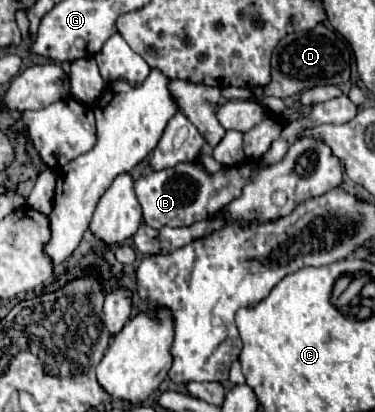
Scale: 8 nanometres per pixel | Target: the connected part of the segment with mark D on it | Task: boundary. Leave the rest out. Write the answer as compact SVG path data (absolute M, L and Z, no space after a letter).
M317 24L309 32L289 34L277 44L273 66L271 66L271 82L263 88L263 94L287 98L301 90L329 84L329 82L333 86L341 86L349 82L349 68L351 68L351 50L347 40L333 28L325 24Z

